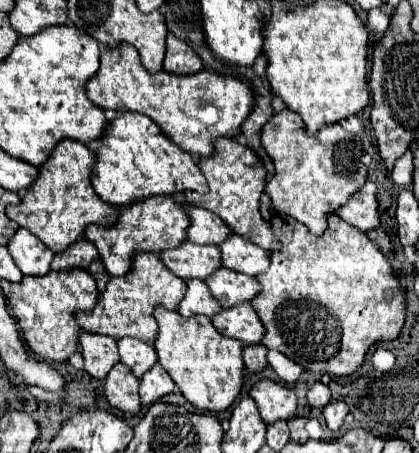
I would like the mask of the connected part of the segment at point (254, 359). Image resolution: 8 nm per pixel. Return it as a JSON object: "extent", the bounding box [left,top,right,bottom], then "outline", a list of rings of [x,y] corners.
{"extent":[243,346,267,374],"outline":[[[245,346],[243,350],[243,358],[245,358],[245,366],[249,372],[257,374],[261,370],[265,370],[267,364],[267,348],[265,346]]]}

